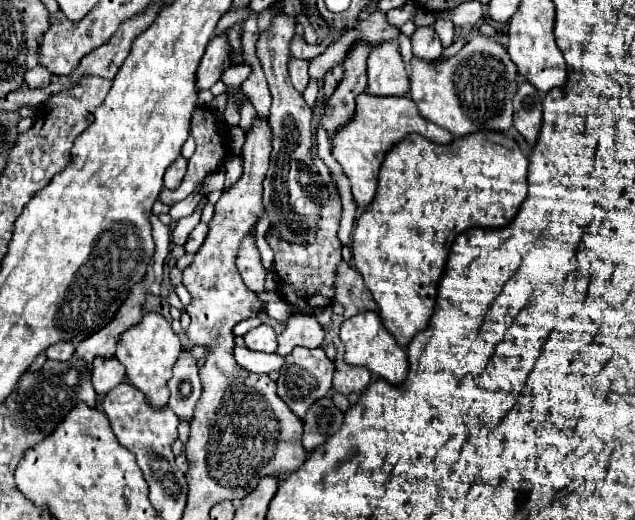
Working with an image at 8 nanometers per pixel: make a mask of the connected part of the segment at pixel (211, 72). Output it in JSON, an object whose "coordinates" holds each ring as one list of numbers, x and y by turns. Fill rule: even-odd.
{"coordinates":[[225,32,215,36,197,68,197,90,209,90,217,80,221,80,223,70,229,66,229,48,225,48]]}

